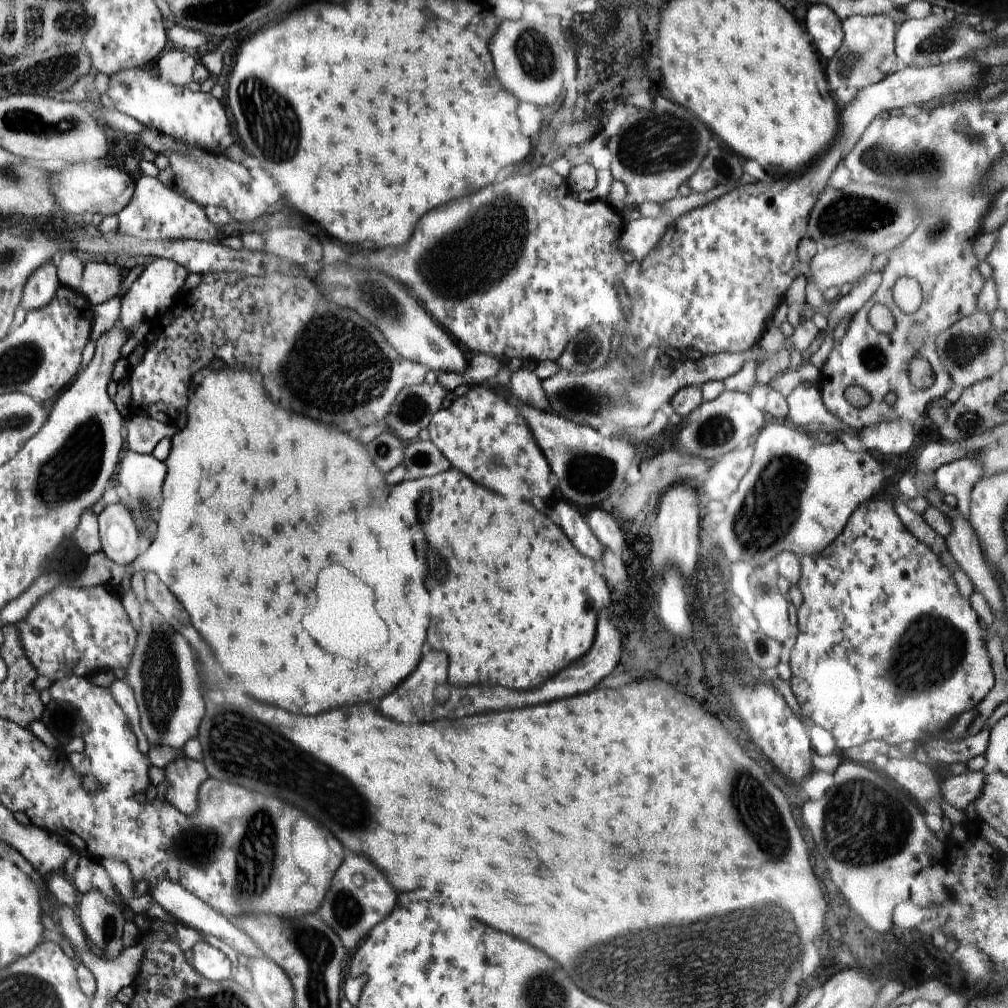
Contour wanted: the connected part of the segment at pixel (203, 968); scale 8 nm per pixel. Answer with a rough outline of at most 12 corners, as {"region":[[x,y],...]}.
{"region":[[204,939],[191,950],[191,965],[213,983],[230,978],[231,962]]}

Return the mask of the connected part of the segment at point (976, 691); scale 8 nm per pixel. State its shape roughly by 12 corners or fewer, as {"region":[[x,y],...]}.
{"region":[[884,500],[801,557],[787,652],[844,752],[942,739],[986,625]]}

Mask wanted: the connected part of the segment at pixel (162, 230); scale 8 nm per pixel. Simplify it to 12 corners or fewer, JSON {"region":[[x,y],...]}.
{"region":[[142,174],[113,234],[224,240],[181,189]]}

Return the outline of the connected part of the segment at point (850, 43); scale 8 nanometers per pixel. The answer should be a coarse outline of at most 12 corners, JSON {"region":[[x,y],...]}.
{"region":[[886,15],[841,21],[824,60],[831,92],[862,90],[901,68],[898,23]]}

